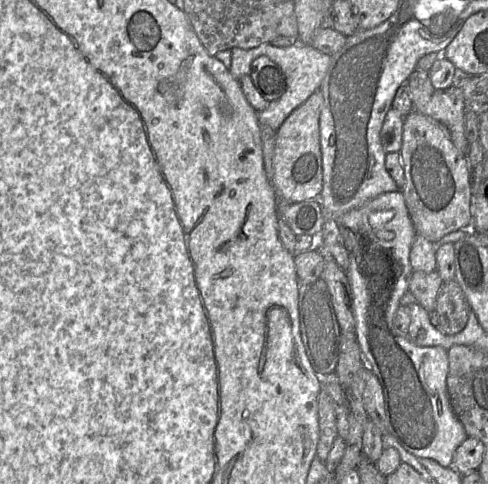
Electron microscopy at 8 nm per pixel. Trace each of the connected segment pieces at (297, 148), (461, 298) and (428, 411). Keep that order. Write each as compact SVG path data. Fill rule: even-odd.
M315 91L304 103L294 109L276 131L272 160L271 183L278 198L289 203L317 199L322 191L322 153L320 145L320 114L323 95Z
M456 280L443 282L436 298L435 310L439 317L438 329L446 334L457 334L467 324L471 308Z
M401 190L383 193L340 216L336 223L349 252L349 265L345 273L353 296L355 334L363 359L383 390L386 431L417 458L429 458L443 467L452 467L455 450L468 436L453 412L447 392L448 351L441 346L417 346L394 325L396 310L401 305L401 298L408 291L413 272L409 255L417 235L404 195Z

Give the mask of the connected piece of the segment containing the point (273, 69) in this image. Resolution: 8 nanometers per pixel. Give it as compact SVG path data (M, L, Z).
M266 55L253 60L249 76L260 95L269 102L279 99L286 90L282 69Z

